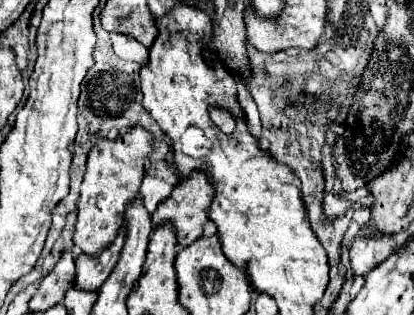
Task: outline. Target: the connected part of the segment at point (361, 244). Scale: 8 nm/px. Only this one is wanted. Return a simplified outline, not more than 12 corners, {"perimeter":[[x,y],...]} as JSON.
{"perimeter":[[354,239],[352,275],[368,275],[396,249],[392,239]]}

